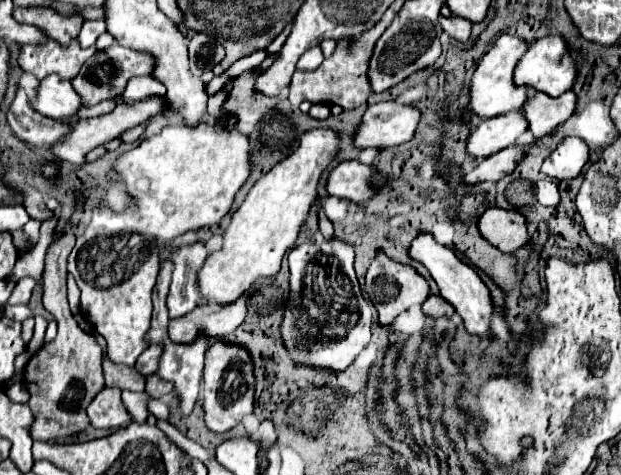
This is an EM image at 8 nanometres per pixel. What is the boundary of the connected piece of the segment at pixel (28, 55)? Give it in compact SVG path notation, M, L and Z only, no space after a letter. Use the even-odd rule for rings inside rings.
M47 36L45 46L21 46L17 62L23 72L29 72L39 80L49 74L57 74L63 80L73 80L81 70L81 64L93 54L95 46L83 50L77 38L73 38L67 46L61 46L57 40Z

